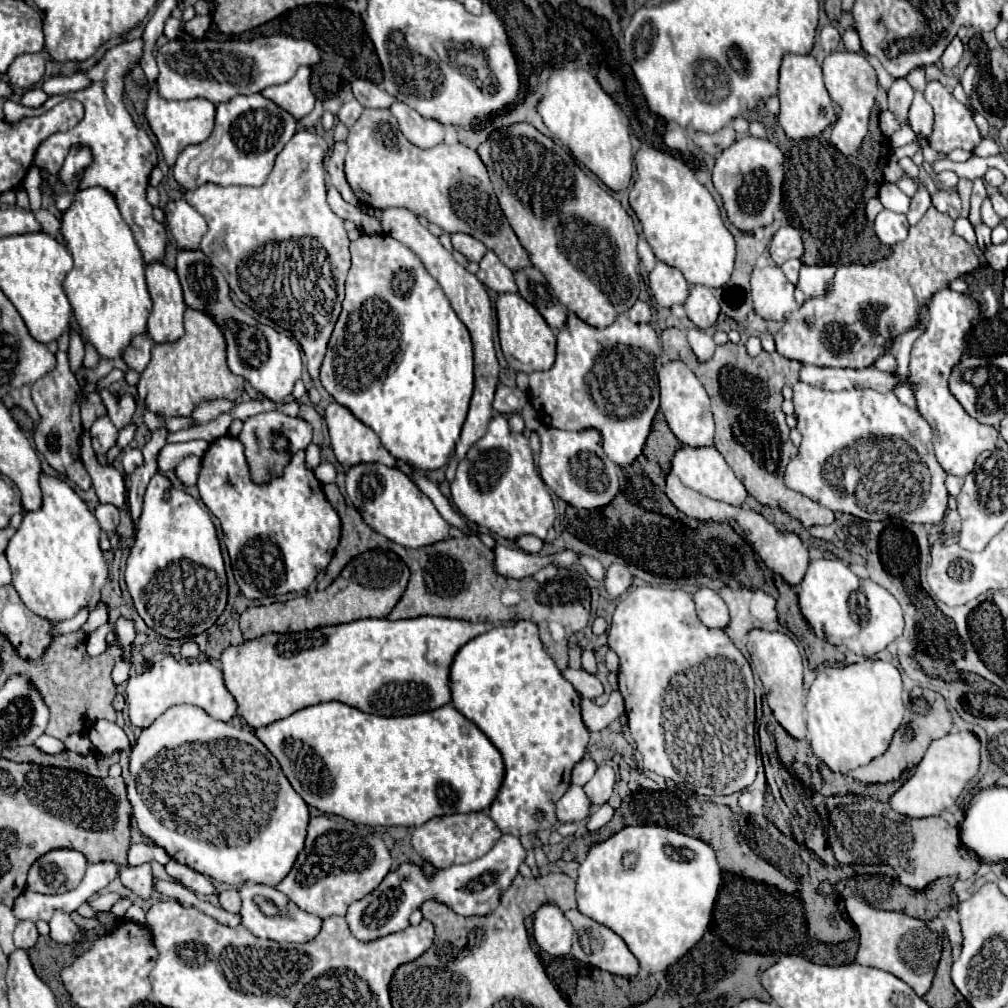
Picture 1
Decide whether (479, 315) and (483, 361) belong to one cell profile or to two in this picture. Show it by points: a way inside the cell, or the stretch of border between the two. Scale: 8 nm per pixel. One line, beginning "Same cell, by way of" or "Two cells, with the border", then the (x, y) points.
Same cell, by way of (481, 338)

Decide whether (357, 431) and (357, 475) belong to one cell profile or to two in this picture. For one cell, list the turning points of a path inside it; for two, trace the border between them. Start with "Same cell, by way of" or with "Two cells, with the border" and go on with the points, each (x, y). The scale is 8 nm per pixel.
Two cells, with the border (345, 471), (348, 468), (350, 468), (350, 466), (355, 466), (356, 464), (362, 462), (382, 463), (386, 464), (386, 466), (397, 467)

